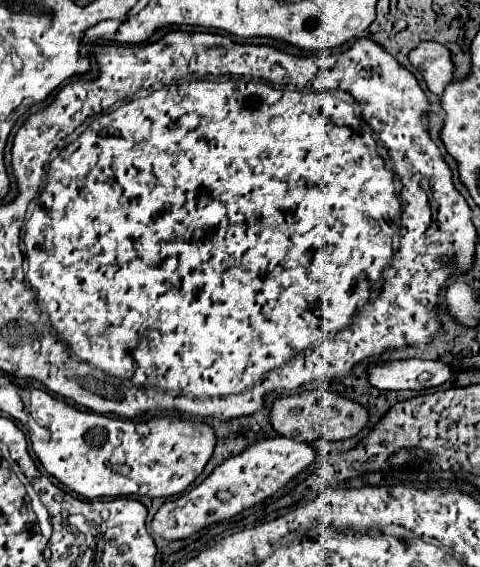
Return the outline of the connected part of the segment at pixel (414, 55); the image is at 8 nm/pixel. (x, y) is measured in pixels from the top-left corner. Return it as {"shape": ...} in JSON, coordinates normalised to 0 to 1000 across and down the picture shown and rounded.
{"shape":[[[877,74],[848,95],[860,120],[869,120],[902,166],[919,166],[944,141],[944,109],[927,81],[910,74]]]}

